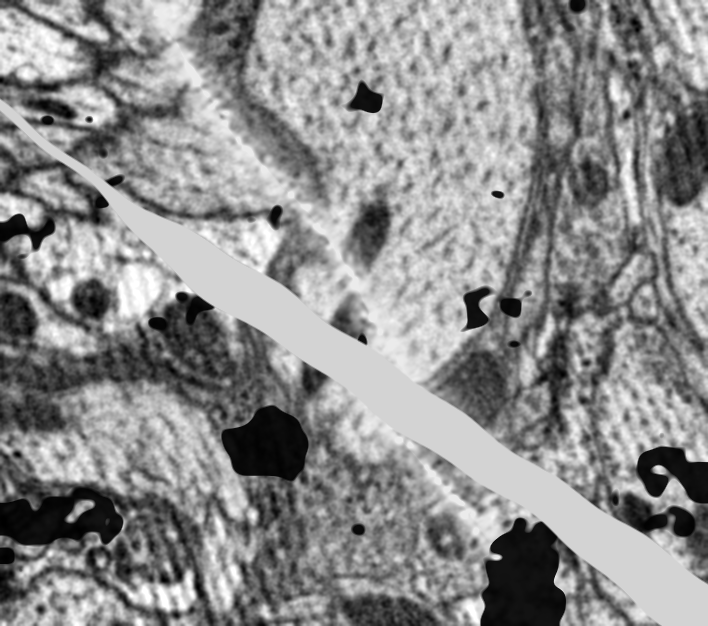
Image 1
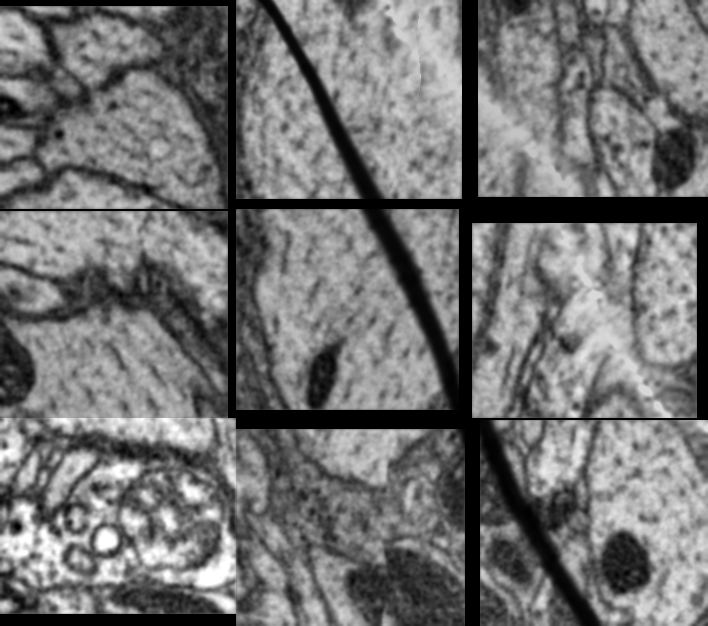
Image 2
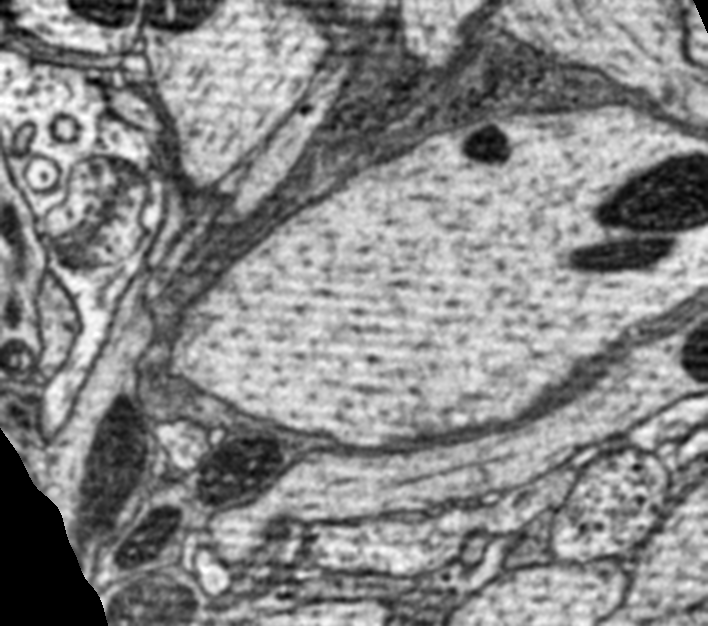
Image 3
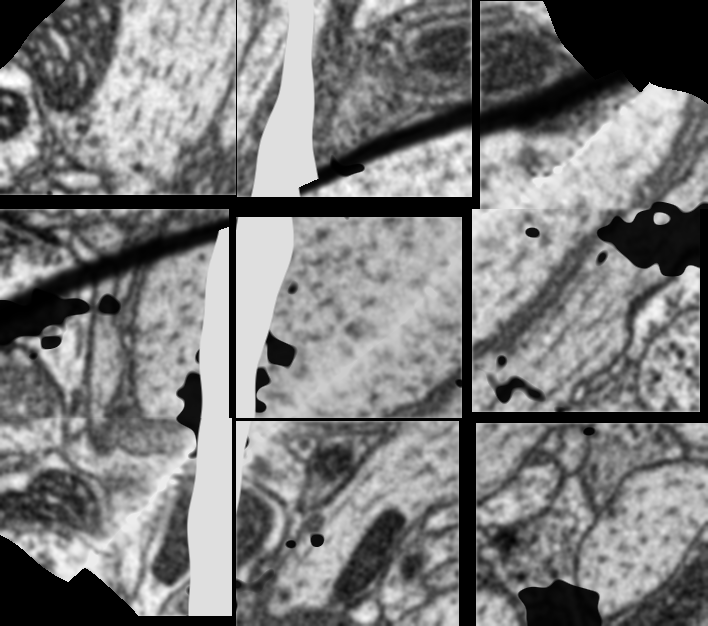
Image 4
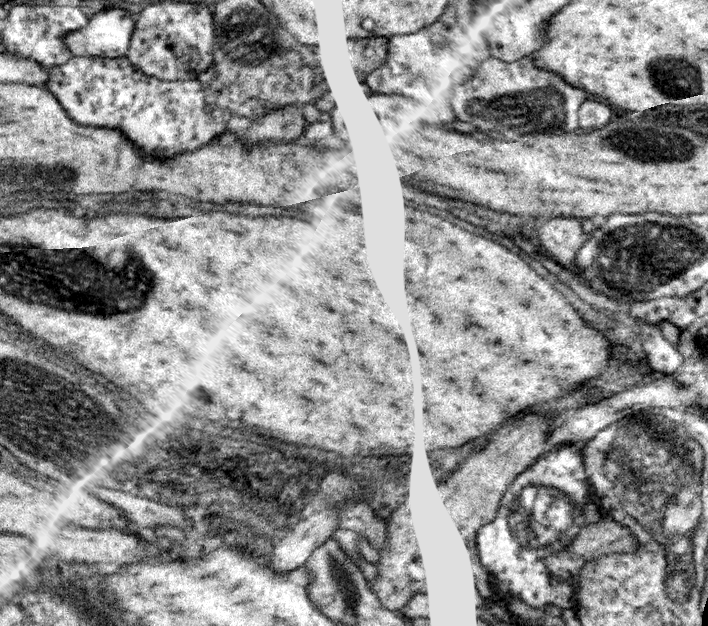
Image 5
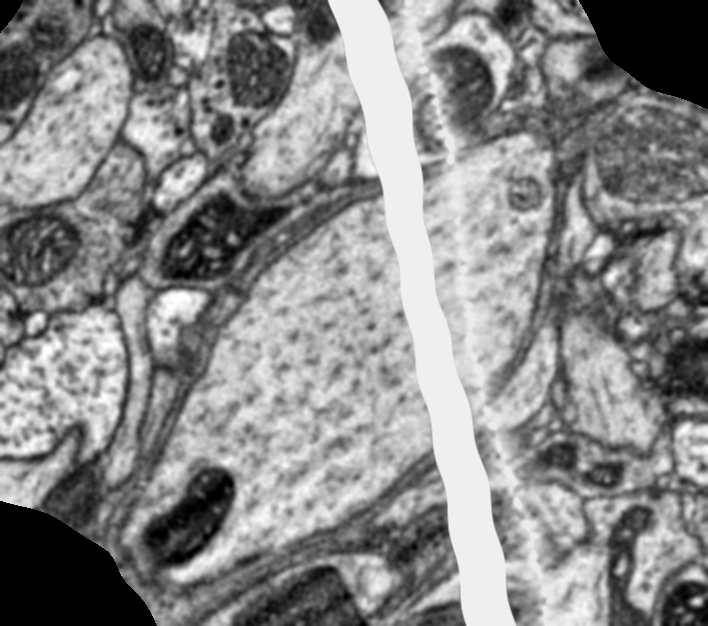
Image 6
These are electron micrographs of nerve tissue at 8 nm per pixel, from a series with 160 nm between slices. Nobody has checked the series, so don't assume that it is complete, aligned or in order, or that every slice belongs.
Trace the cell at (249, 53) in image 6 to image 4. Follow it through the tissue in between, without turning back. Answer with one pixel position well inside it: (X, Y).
(401, 590)

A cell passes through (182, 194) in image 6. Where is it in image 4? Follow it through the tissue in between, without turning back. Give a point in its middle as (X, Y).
(528, 495)

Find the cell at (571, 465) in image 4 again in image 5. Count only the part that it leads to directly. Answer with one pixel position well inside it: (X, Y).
(288, 122)

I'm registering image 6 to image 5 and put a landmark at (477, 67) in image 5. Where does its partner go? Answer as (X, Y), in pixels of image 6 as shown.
(196, 93)

